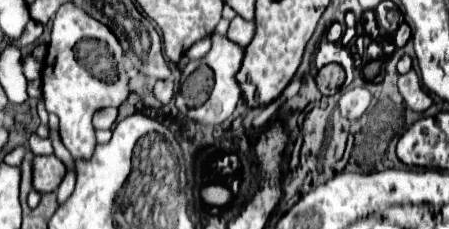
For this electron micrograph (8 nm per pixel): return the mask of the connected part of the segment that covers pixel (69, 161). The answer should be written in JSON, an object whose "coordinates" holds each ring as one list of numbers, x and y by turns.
{"coordinates":[[50,130,49,138,52,140,52,145,54,148,54,154,59,159,61,159,61,161,66,166,68,166,70,169,72,169,74,172,76,172,74,159,71,156,70,152,63,145,58,131,57,130]]}

